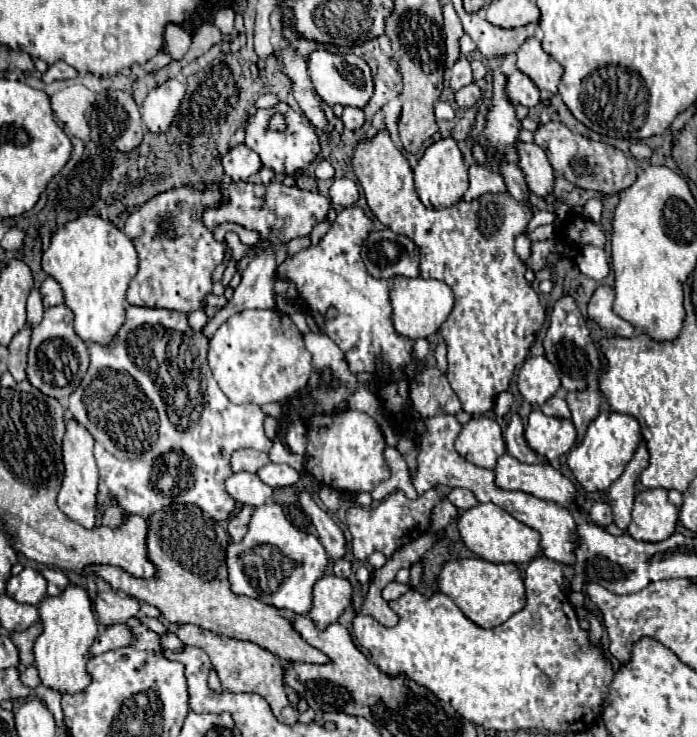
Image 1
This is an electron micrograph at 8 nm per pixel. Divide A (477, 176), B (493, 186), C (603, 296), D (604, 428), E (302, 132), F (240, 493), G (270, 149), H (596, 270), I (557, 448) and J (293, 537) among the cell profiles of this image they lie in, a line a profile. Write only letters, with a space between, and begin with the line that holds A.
A B
C
D
E G
F
H
I
J

